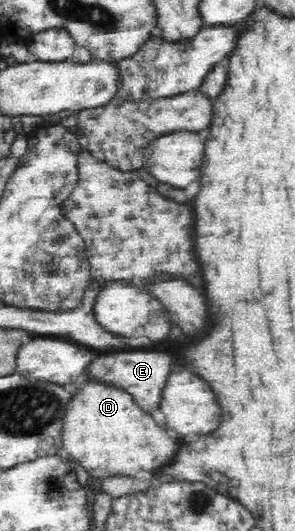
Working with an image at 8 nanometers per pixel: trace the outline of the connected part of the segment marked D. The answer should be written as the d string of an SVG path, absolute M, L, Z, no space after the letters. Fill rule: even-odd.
M88 377L81 382L76 393L69 395L65 413L63 413L61 450L64 455L80 464L95 478L124 474L140 470L155 473L175 455L177 441L169 437L169 431L155 422L150 413L143 411L126 389L114 383L107 383L94 377Z

